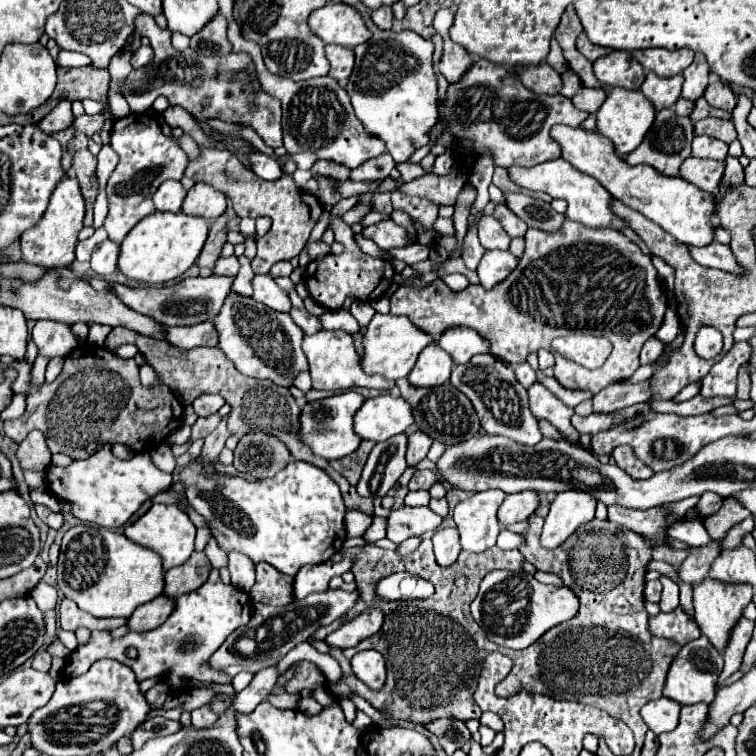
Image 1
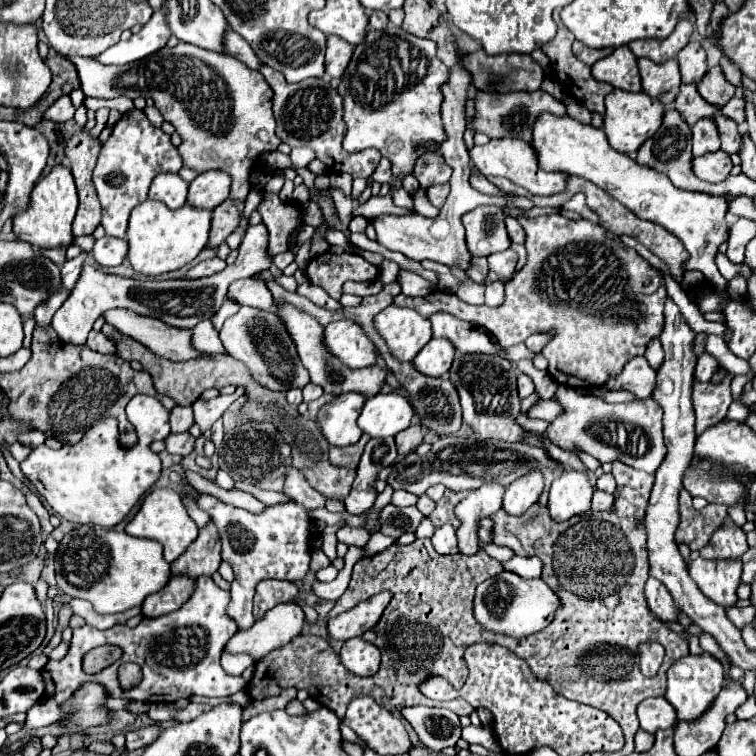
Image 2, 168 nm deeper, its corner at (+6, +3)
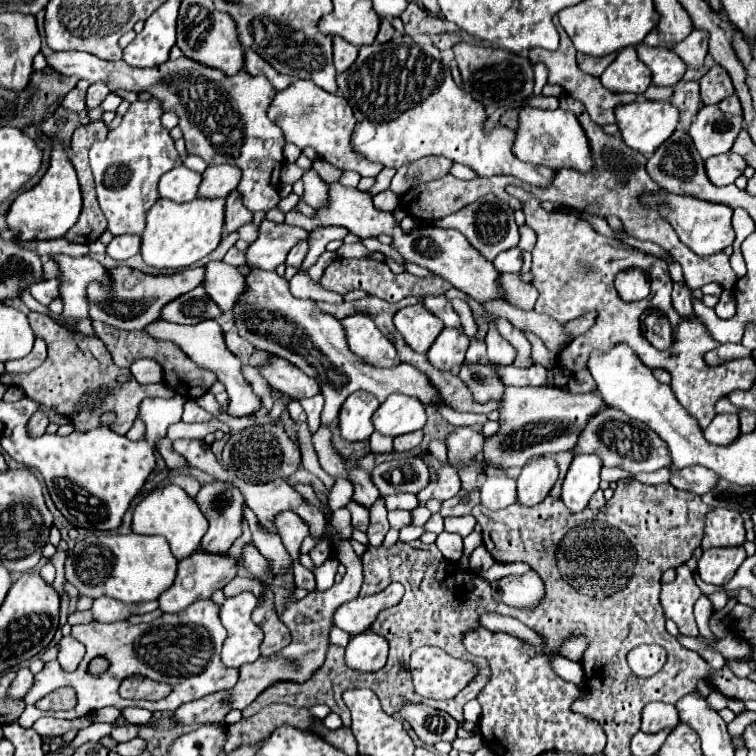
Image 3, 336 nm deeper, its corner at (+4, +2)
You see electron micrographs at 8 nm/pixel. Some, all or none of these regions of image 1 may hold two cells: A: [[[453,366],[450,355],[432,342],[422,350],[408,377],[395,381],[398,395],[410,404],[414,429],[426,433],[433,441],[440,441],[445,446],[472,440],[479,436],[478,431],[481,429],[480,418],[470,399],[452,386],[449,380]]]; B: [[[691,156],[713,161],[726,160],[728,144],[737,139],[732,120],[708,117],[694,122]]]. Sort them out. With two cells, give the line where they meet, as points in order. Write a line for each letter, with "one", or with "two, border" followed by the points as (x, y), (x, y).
A: two, border (407, 378), (413, 386), (417, 387), (435, 386), (449, 380)
B: two, border (695, 136), (707, 134), (719, 138), (727, 144)

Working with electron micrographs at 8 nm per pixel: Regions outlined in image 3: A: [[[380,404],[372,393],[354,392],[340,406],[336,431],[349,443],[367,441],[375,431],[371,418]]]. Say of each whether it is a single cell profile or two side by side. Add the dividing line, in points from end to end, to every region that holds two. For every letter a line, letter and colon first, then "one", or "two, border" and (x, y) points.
A: one

